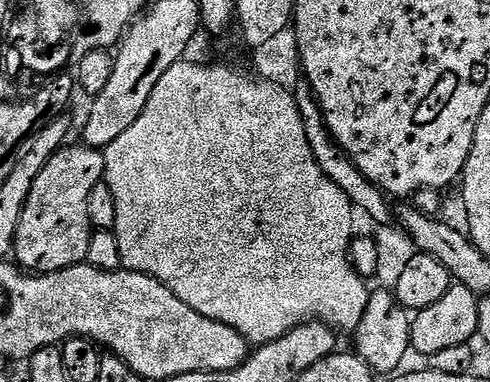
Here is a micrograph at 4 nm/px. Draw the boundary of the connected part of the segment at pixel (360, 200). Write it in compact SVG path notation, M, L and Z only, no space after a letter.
M301 81L292 92L295 99L295 105L298 107L299 114L302 115L302 123L306 130L306 139L310 143L311 153L315 161L322 167L323 173L331 179L338 187L341 187L344 194L352 201L353 206L363 207L370 214L375 226L391 226L394 221L394 209L391 209L391 202L387 199L383 190L380 190L371 181L366 179L358 171L351 158L343 154L343 150L335 141L325 123L324 113L317 104L312 89L306 81Z

